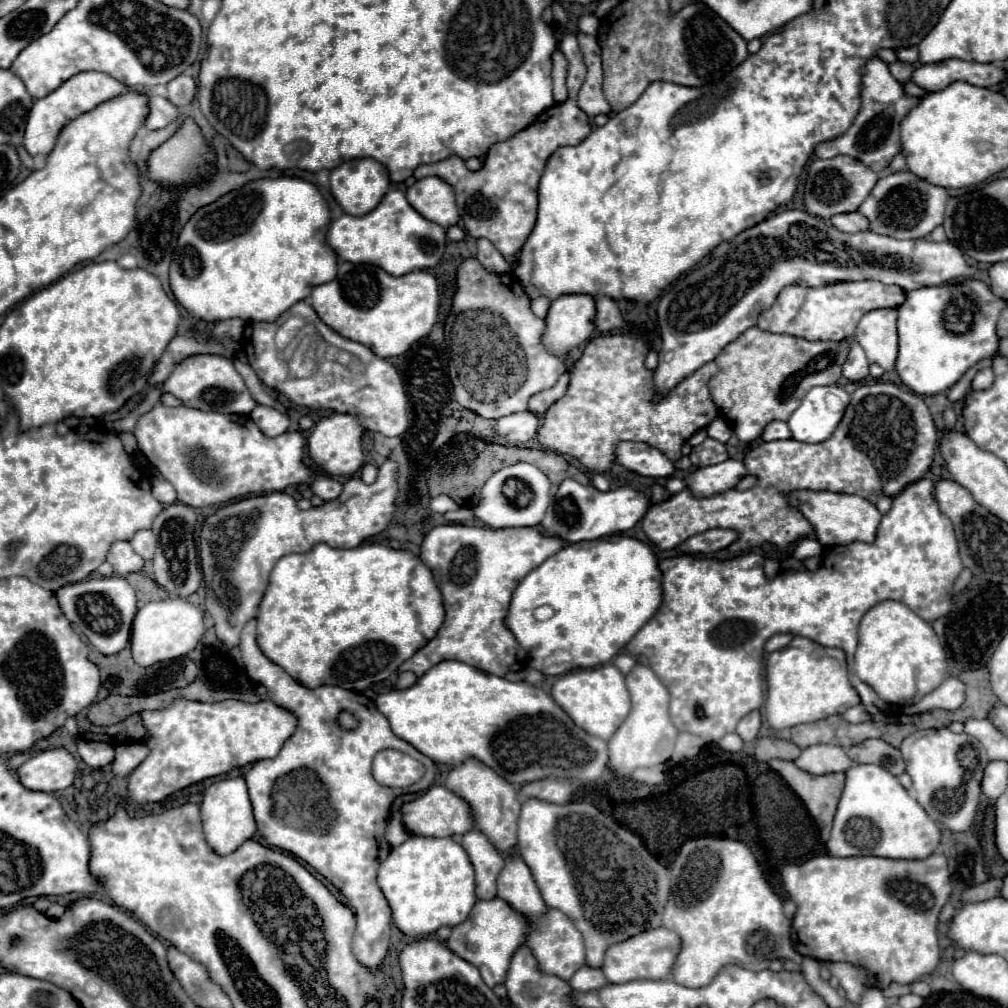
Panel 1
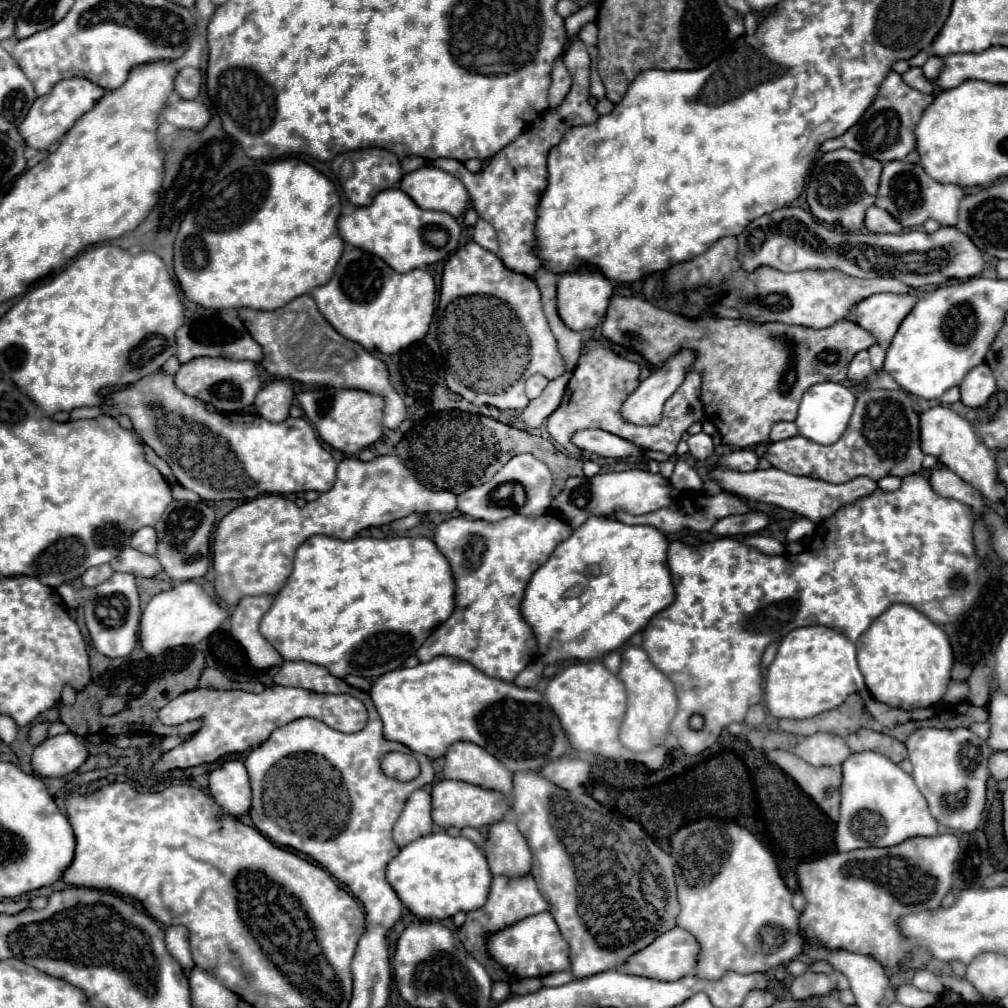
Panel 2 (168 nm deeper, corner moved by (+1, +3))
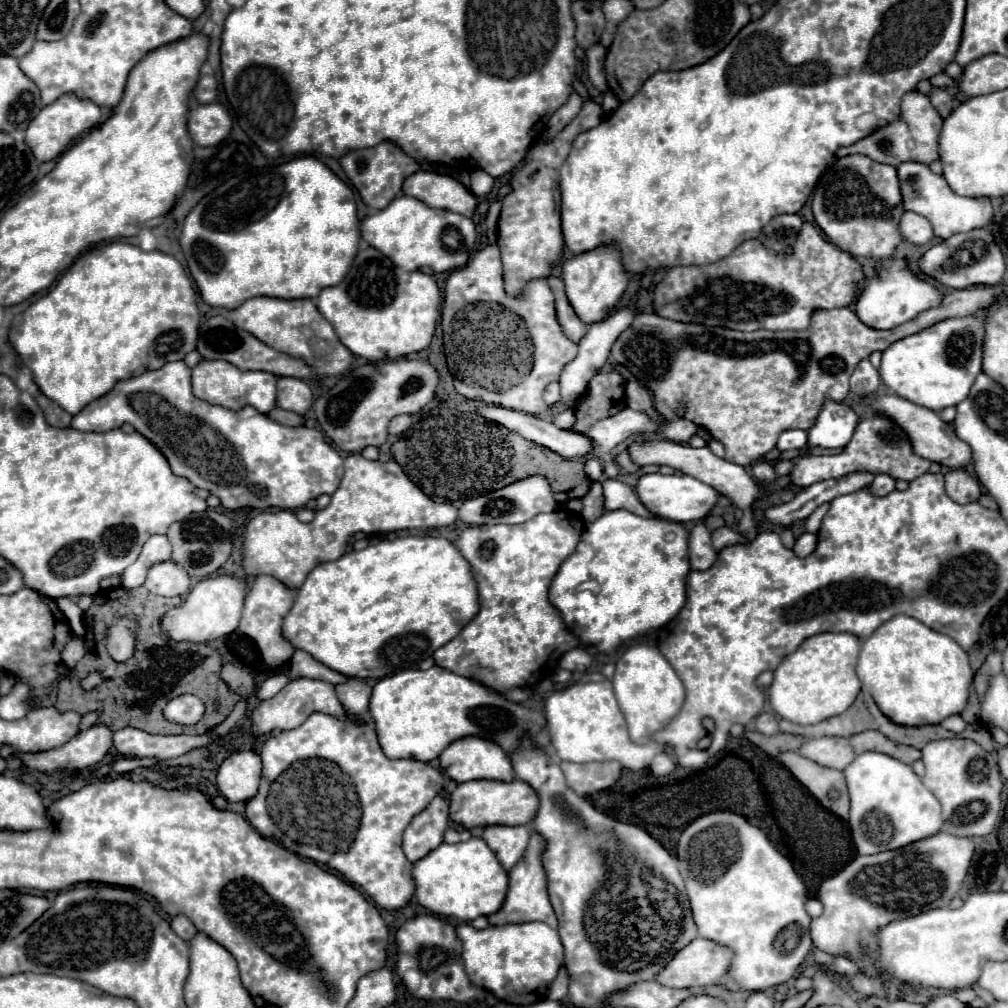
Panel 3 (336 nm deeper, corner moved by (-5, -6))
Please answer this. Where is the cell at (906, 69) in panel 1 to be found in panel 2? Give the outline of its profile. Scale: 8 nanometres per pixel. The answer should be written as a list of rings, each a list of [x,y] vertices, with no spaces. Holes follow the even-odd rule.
[[[910,67],[906,73],[902,73],[902,79],[904,79],[904,83],[908,83],[910,87],[914,87],[914,89],[918,89],[922,93],[932,93],[934,91],[932,81],[928,81],[924,77],[924,73],[922,73],[920,67]]]

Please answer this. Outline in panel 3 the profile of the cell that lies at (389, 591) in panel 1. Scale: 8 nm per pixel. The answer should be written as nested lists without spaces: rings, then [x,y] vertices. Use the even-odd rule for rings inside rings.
[[[404,536],[404,538],[396,538],[396,540],[380,540],[376,544],[366,546],[364,550],[352,550],[344,556],[340,556],[334,562],[322,562],[318,564],[306,578],[306,582],[302,584],[302,588],[298,590],[296,602],[292,606],[292,610],[288,612],[288,616],[284,618],[284,636],[300,650],[306,650],[308,654],[312,654],[318,662],[326,664],[328,668],[344,674],[344,676],[352,676],[352,678],[384,678],[390,674],[396,674],[400,670],[406,668],[418,668],[418,664],[422,660],[426,660],[428,656],[434,654],[434,650],[438,650],[440,646],[444,646],[446,642],[450,642],[480,610],[478,604],[478,588],[476,588],[476,580],[472,574],[472,566],[470,562],[460,554],[460,550],[446,538],[438,538],[438,536]]]

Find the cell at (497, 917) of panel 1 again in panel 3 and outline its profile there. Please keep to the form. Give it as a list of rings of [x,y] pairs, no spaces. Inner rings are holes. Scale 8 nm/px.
[[[532,834],[528,848],[524,852],[524,856],[520,858],[520,862],[516,862],[516,866],[510,870],[510,888],[508,888],[508,896],[506,902],[502,906],[502,910],[498,910],[496,914],[488,916],[492,926],[498,924],[520,924],[520,922],[532,922],[532,920],[540,920],[540,922],[548,922],[552,928],[558,928],[558,920],[556,914],[552,910],[550,898],[548,898],[548,886],[546,886],[546,874],[544,874],[544,866],[540,862],[540,854],[544,852],[544,838],[540,838],[540,834]]]

